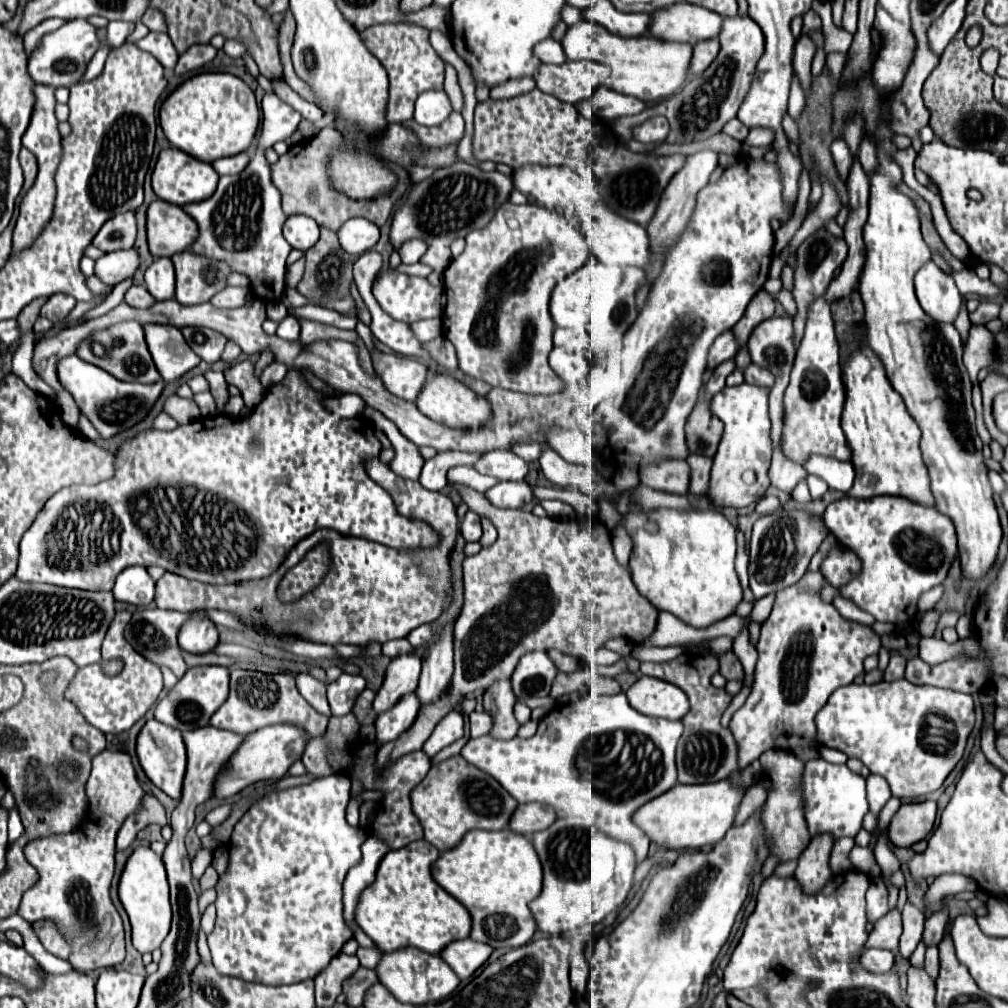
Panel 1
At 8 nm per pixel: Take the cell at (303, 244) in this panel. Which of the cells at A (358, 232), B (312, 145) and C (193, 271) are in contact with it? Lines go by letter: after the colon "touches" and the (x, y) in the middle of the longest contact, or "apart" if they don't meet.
A: apart
B: touches (307, 216)
C: apart

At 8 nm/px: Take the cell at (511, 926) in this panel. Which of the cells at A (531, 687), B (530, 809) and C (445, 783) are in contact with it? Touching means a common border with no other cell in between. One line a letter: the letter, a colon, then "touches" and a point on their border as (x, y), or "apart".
A: apart
B: touches (518, 832)
C: touches (470, 830)

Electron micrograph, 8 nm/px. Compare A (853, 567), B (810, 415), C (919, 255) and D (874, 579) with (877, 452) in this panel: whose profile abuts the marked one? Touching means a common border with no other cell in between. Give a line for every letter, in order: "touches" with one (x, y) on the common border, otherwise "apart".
A: apart
B: touches (840, 416)
C: touches (910, 415)
D: touches (892, 495)

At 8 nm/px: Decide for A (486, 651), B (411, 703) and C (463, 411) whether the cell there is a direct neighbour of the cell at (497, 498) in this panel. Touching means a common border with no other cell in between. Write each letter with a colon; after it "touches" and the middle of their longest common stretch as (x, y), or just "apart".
A: touches (497, 507)
B: apart
C: apart

